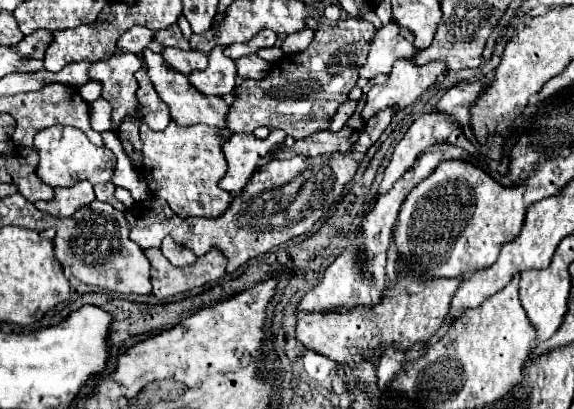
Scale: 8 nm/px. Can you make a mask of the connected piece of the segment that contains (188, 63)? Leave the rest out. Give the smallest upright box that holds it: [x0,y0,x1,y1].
[162,47,208,75]

